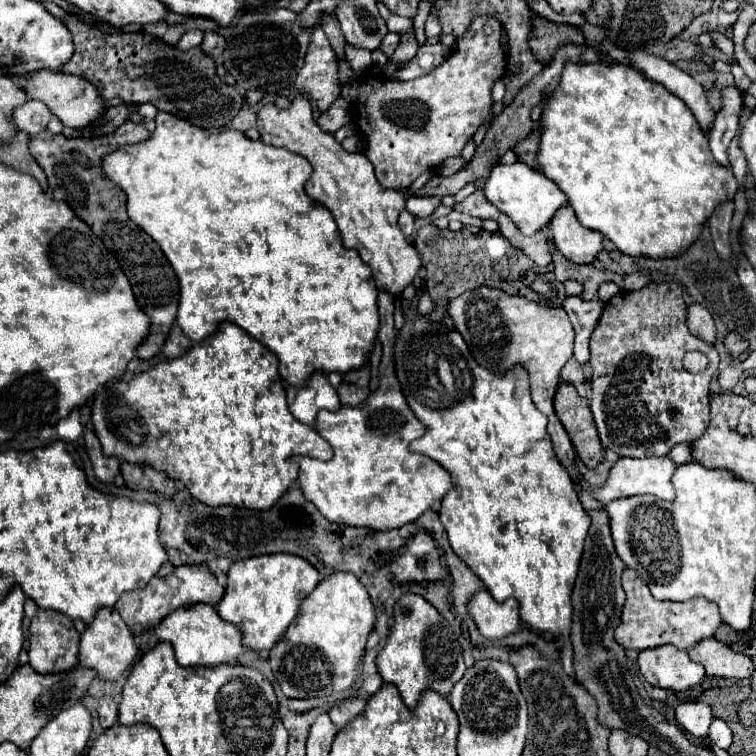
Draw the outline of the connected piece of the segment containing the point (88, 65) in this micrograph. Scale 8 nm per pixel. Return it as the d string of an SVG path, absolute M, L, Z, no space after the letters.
M71 15L65 25L73 33L75 53L69 59L69 63L63 65L63 71L91 81L99 89L99 95L107 101L113 97L121 97L125 103L137 103L137 105L153 103L159 111L173 113L207 131L223 129L243 107L243 99L239 91L235 87L227 87L221 83L221 79L215 73L215 61L207 57L199 47L185 53L179 51L177 47L167 45L161 39L155 39L149 33L107 33L103 31L101 25L83 23L77 15Z

